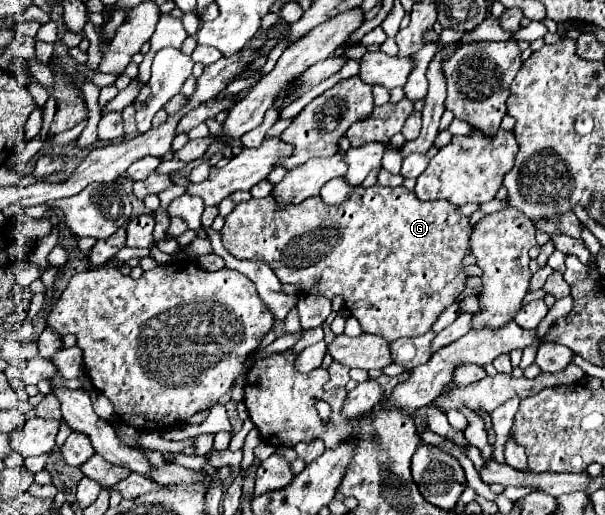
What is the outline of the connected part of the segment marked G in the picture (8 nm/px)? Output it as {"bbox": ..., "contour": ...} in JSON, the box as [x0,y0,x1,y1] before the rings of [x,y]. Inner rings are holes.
{"bbox":[221,186,471,340],"contour":[[[357,186],[351,194],[349,200],[345,200],[339,206],[329,206],[321,200],[321,196],[311,196],[301,204],[289,204],[289,206],[277,206],[277,200],[273,194],[265,196],[265,198],[251,198],[249,202],[241,202],[237,204],[237,208],[225,218],[225,226],[221,230],[223,236],[223,246],[241,260],[261,260],[265,264],[271,266],[271,270],[275,272],[275,276],[281,280],[281,284],[291,284],[297,288],[299,294],[317,294],[317,296],[325,296],[329,300],[333,300],[335,296],[341,296],[345,300],[345,308],[349,310],[349,314],[353,318],[359,320],[363,332],[371,332],[371,334],[379,334],[385,340],[397,340],[401,336],[419,336],[431,330],[433,322],[441,316],[441,312],[451,306],[457,296],[463,292],[465,288],[465,274],[463,274],[463,256],[469,254],[469,232],[471,232],[471,224],[467,216],[459,214],[459,208],[449,204],[447,200],[435,200],[435,202],[421,202],[413,190],[407,190],[405,186],[397,186],[397,188],[381,188],[381,186],[371,186],[371,188],[363,188]]]}

